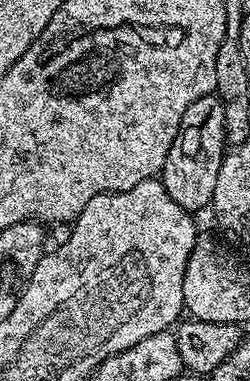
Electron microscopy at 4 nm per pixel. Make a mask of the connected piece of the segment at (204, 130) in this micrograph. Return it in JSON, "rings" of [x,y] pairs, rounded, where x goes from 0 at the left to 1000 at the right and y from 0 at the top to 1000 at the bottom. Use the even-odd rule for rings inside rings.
{"rings":[[[836,249],[776,260],[776,270],[744,281],[744,302],[728,302],[680,407],[664,407],[664,428],[632,457],[636,475],[664,491],[664,512],[760,562],[796,562],[796,549],[828,551],[856,522],[856,491],[872,483],[872,449],[900,399],[896,283],[880,257]]]}

